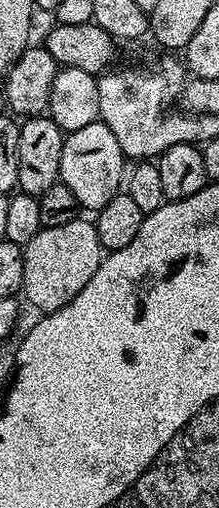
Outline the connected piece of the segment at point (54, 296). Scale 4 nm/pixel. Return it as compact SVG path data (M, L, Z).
M77 219L62 223L62 227L49 229L41 227L38 235L34 235L34 239L30 239L30 243L22 248L26 267L22 297L34 308L40 309L41 314L53 313L70 303L70 299L74 299L74 295L78 295L78 291L90 283L90 275L98 271L102 260L98 231L91 220Z

